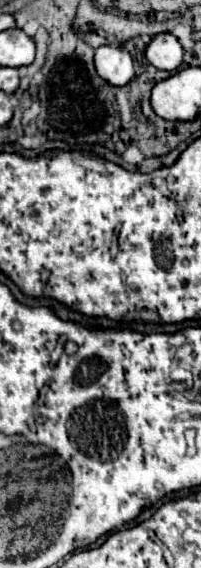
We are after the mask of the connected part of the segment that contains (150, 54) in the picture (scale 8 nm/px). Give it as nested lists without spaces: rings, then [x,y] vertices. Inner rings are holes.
[[[159,33],[147,45],[147,61],[161,71],[175,71],[183,63],[183,47],[171,33]]]

